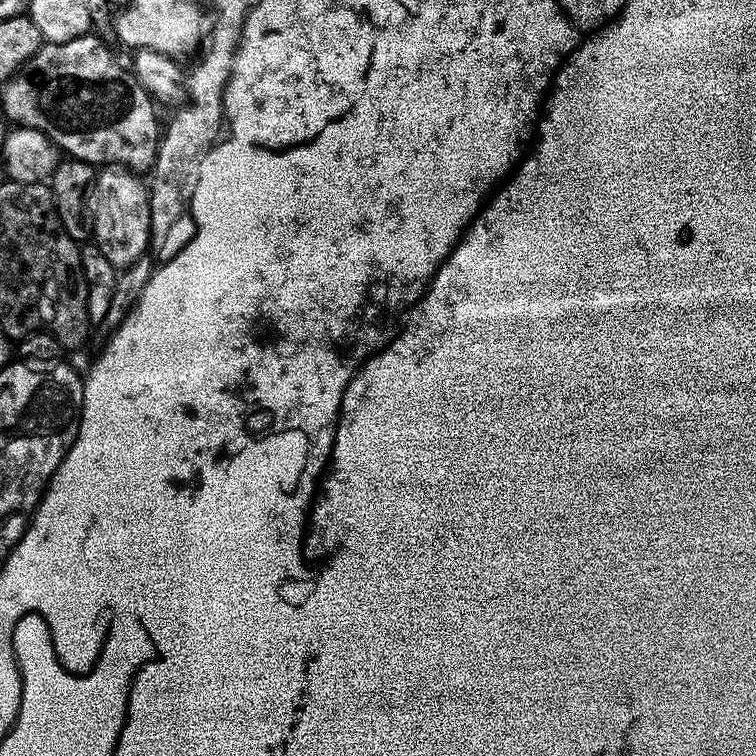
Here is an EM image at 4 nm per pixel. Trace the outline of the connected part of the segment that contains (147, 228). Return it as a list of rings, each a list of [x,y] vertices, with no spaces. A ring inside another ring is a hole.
[[[112,166],[101,171],[94,181],[92,231],[97,248],[110,258],[118,270],[128,268],[143,252],[147,253],[152,239],[152,211],[148,205],[149,185],[137,173],[123,167]]]

